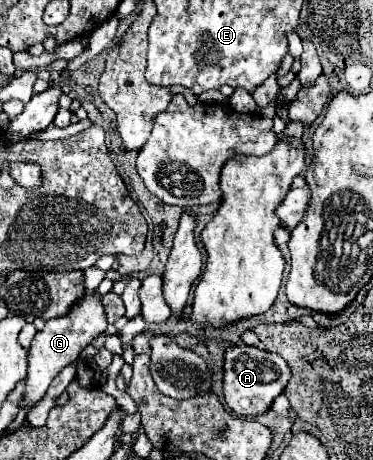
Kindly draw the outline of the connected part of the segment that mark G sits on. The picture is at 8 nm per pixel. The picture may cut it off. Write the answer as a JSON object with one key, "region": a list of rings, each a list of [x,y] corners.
{"region":[[[86,294],[76,306],[72,306],[72,312],[64,318],[54,318],[48,320],[46,326],[34,336],[30,350],[28,350],[28,380],[26,380],[26,388],[22,394],[22,400],[18,402],[20,408],[32,408],[36,406],[36,402],[46,394],[50,382],[60,374],[62,368],[74,364],[80,356],[80,352],[100,334],[106,332],[106,314],[104,308],[100,304],[98,294]]]}

